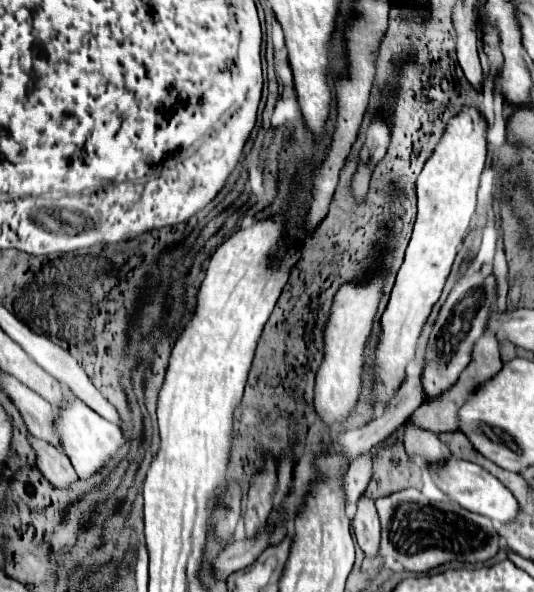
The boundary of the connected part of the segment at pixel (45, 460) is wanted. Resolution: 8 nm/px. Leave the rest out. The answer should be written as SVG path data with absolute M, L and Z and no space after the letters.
M28 434L28 442L36 454L36 466L38 470L58 488L66 488L70 482L74 482L78 476L68 460L68 456L52 446L50 442L44 442L44 440L38 440L34 438L32 434Z

